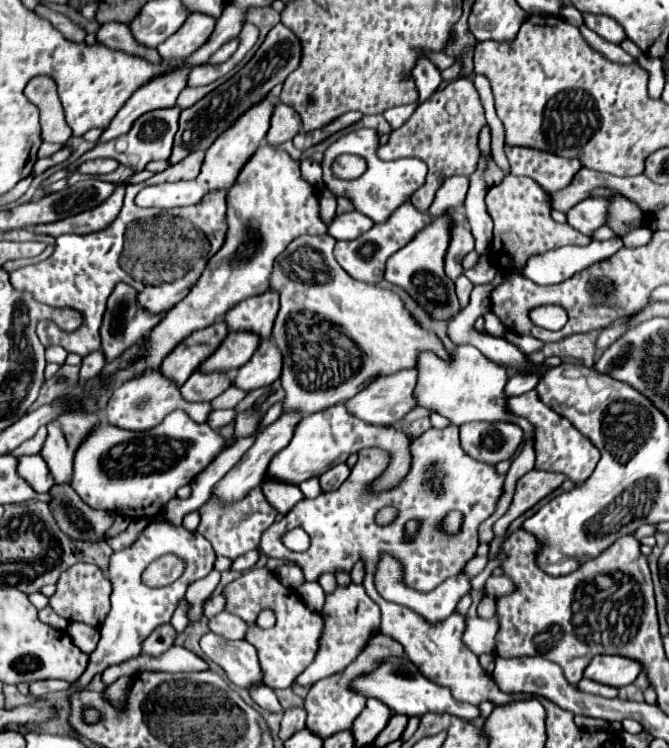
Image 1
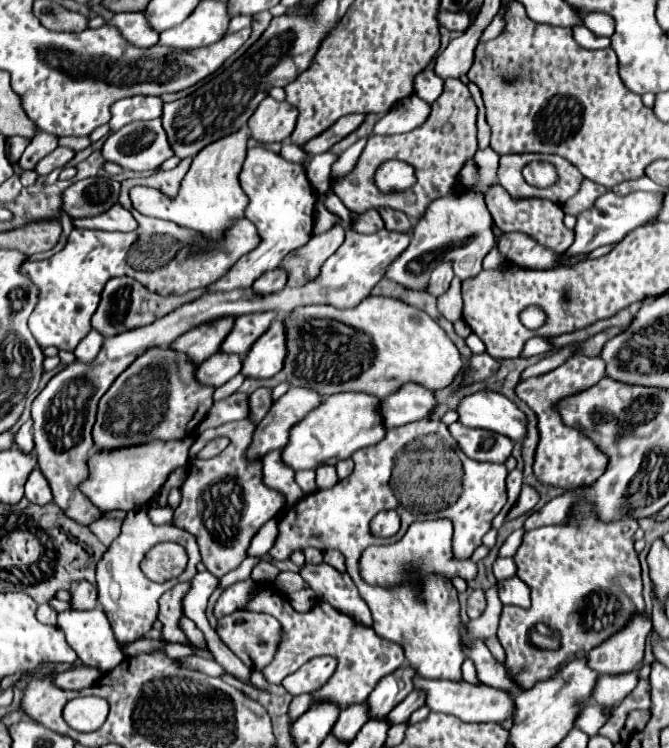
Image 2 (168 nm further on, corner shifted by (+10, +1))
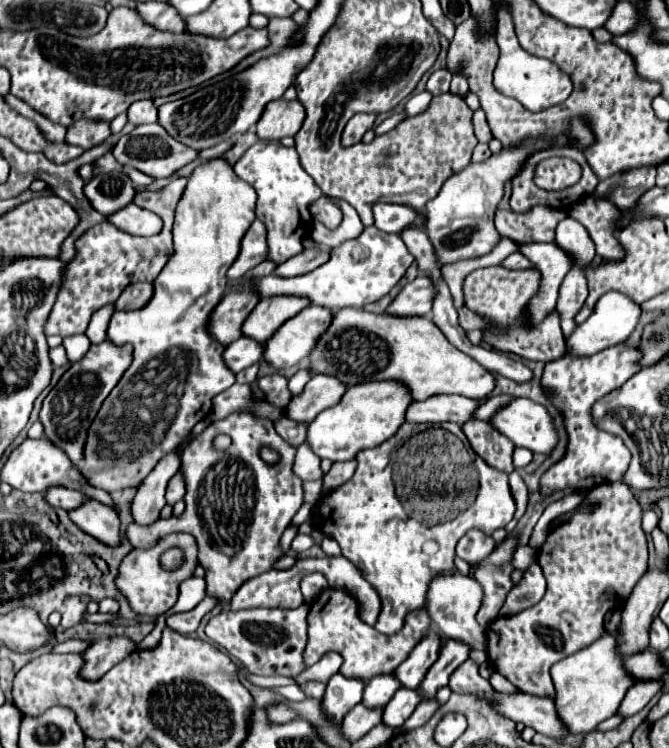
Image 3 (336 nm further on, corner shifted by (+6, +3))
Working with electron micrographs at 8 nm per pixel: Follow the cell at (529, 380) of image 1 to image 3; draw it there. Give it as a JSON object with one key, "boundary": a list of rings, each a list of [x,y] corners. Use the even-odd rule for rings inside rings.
{"boundary":[[[608,292],[604,298],[600,298],[600,302],[596,304],[594,314],[588,318],[588,322],[576,326],[574,334],[566,340],[566,354],[568,356],[590,356],[608,346],[624,342],[630,336],[630,332],[634,330],[634,326],[638,324],[638,316],[640,316],[638,304],[628,300],[628,296],[624,296],[624,294],[620,296],[620,294]]]}

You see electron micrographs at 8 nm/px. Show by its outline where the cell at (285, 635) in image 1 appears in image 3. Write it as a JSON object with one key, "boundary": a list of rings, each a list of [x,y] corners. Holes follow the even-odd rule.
{"boundary":[[[326,588],[316,598],[316,602],[312,604],[308,612],[308,644],[303,653],[304,664],[312,666],[324,656],[324,653],[338,652],[344,658],[340,674],[344,678],[368,682],[374,676],[392,674],[392,670],[396,670],[396,666],[404,662],[408,654],[412,652],[412,648],[426,636],[426,630],[430,630],[430,622],[432,620],[428,612],[418,610],[416,614],[408,616],[408,622],[404,630],[400,630],[400,634],[386,636],[386,634],[376,632],[372,626],[360,620],[356,600],[352,600],[350,594],[334,590],[334,588]]]}

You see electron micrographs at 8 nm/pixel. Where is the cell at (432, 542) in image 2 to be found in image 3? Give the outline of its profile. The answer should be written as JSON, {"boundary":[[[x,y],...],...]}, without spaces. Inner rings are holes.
{"boundary":[[[470,530],[456,546],[456,556],[460,556],[470,566],[480,564],[484,558],[490,556],[494,550],[494,540],[486,534],[480,534],[480,530]]]}

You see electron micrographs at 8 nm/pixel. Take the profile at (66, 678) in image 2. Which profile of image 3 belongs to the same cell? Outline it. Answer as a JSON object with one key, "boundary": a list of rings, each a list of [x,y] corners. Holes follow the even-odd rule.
{"boundary":[[[108,638],[94,642],[82,652],[84,664],[80,668],[80,678],[86,678],[90,682],[102,678],[110,668],[114,668],[134,650],[136,644],[128,638]]]}

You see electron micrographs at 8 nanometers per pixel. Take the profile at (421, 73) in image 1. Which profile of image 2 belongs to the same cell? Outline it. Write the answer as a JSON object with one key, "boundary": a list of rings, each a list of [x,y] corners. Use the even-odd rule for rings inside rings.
{"boundary":[[[424,70],[416,76],[416,82],[414,82],[414,92],[426,100],[426,102],[434,102],[440,94],[442,94],[442,88],[444,88],[444,80],[440,76],[434,74],[434,70]]]}

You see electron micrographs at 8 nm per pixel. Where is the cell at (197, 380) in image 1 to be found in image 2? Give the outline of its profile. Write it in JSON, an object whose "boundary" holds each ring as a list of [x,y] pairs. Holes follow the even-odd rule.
{"boundary":[[[218,352],[204,360],[196,370],[196,378],[208,386],[222,386],[242,370],[242,358],[238,354]]]}

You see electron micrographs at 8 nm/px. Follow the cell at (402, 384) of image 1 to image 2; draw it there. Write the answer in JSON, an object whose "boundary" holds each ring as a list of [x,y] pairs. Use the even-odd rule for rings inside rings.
{"boundary":[[[406,384],[398,392],[382,400],[380,414],[386,428],[396,428],[428,418],[436,410],[436,406],[438,402],[432,390],[426,390],[418,384]]]}

